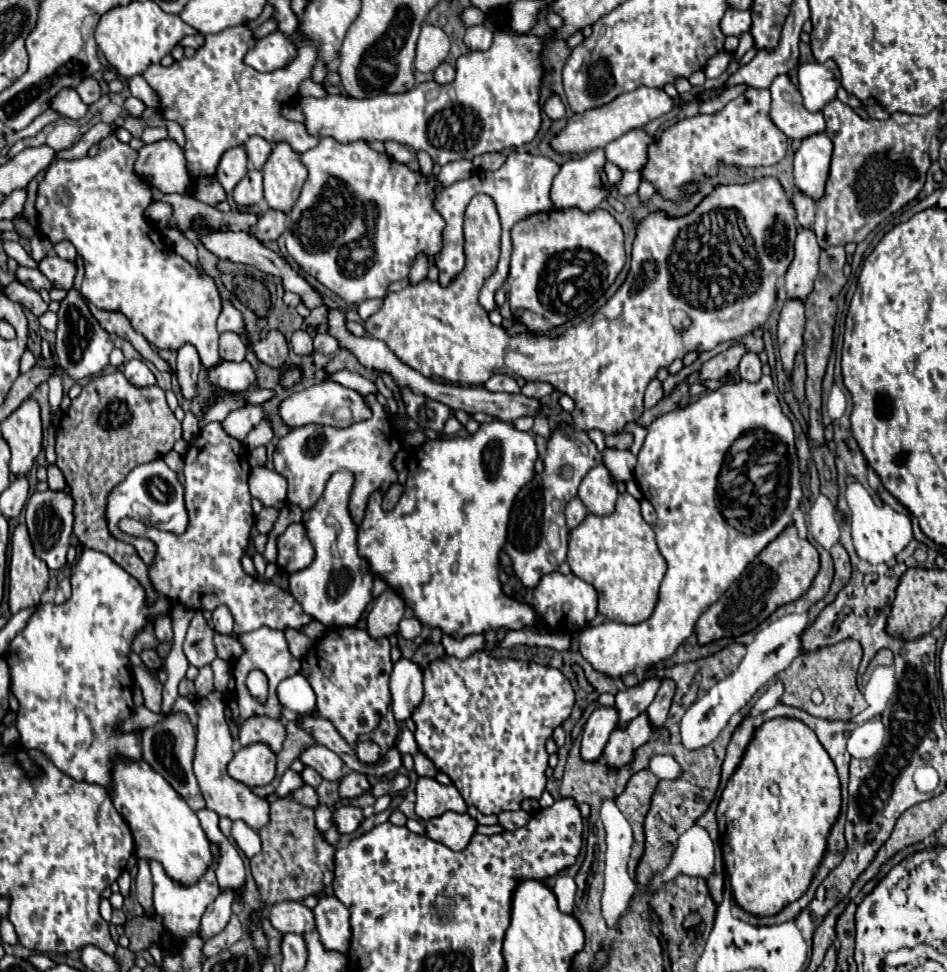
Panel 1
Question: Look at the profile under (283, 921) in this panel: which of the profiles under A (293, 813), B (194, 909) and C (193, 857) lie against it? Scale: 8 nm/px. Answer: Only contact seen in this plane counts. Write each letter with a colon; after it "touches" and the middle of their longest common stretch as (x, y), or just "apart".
A: touches (284, 901)
B: apart
C: apart

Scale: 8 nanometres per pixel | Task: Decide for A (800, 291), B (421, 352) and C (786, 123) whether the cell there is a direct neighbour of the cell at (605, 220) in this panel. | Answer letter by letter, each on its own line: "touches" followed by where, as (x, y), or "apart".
A: apart
B: touches (535, 334)
C: apart

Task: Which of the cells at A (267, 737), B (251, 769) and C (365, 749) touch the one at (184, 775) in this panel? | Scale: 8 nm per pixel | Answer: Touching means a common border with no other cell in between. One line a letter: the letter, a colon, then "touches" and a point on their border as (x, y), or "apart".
A: apart
B: apart
C: apart

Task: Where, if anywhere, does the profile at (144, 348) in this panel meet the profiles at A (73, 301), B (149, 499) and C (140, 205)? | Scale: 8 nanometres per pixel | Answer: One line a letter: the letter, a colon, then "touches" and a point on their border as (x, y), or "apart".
A: touches (98, 321)
B: apart
C: touches (128, 322)

